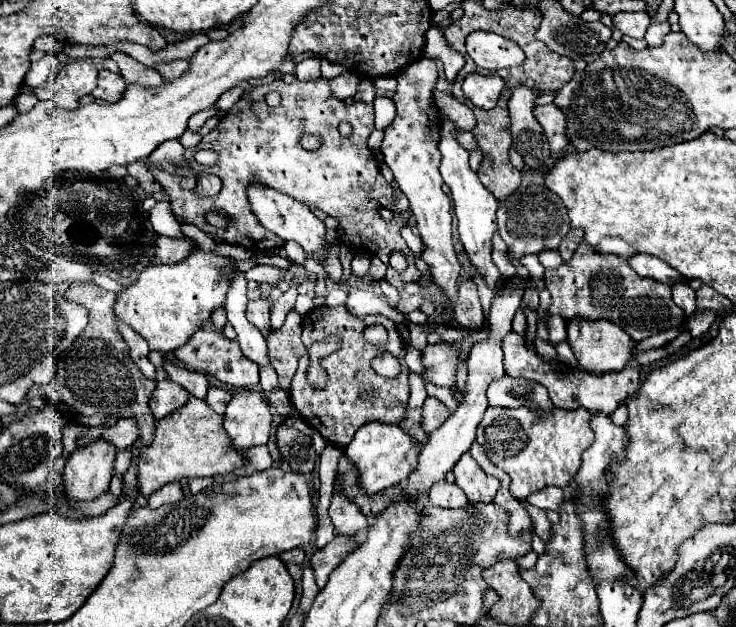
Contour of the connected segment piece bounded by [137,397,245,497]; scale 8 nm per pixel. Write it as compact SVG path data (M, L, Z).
M191 397L179 411L167 419L157 421L155 439L151 445L139 451L139 491L149 497L153 491L167 483L189 479L189 477L215 477L227 475L245 465L241 451L235 451L227 431L223 429L223 415L211 411L203 399Z

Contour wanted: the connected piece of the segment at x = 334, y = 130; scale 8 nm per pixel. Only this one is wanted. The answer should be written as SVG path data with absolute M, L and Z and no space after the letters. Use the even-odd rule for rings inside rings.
M277 75L273 83L261 85L261 87L255 87L255 89L243 93L243 97L221 119L221 123L217 125L217 129L213 129L211 133L207 133L197 147L185 149L185 159L187 159L189 167L193 167L193 173L185 175L185 177L169 175L169 173L163 175L163 191L167 193L169 203L171 203L171 211L173 211L175 219L179 223L197 225L201 231L205 231L209 235L215 235L221 241L229 243L229 245L241 245L241 247L245 247L249 251L259 251L259 249L265 251L265 249L269 249L269 231L263 229L261 223L257 223L255 215L251 215L251 209L247 207L247 183L251 183L251 179L259 179L261 183L267 183L269 187L275 187L277 191L285 191L293 199L299 199L299 201L303 201L307 205L317 205L323 213L337 217L340 223L341 221L343 222L343 230L337 230L338 235L355 255L357 253L369 253L369 255L379 257L383 263L389 263L391 251L397 249L397 251L405 253L405 257L409 261L415 261L413 253L409 251L407 243L401 237L401 227L405 223L401 221L401 215L395 209L393 187L381 175L379 163L375 161L373 153L367 147L367 137L371 135L373 129L375 129L373 127L373 105L367 105L363 101L345 103L345 101L335 99L331 95L329 79L321 77L317 81L307 81L307 83L297 81L293 85L287 85ZM269 91L281 93L281 105L279 107L269 107L265 103L263 97ZM341 121L347 121L353 127L353 131L351 131L349 137L341 137L341 133L339 133L339 123ZM303 133L315 133L315 135L319 135L321 141L323 141L321 149L317 149L317 151L305 151L301 147L301 135ZM199 149L211 149L211 151L215 151L219 155L219 163L215 167L203 167L203 171L199 171L199 173L213 173L213 175L217 175L221 179L223 187L221 187L219 195L215 195L215 197L197 197L195 191L193 191L193 187L195 187L195 173L197 173L195 169L201 167L201 165L195 165L193 153L199 151ZM383 207L393 211L393 215L395 215L393 221L383 221L381 219L379 209L383 209ZM215 209L221 209L221 211L225 211L231 217L231 225L229 227L217 229L217 227L205 223L205 215L209 211L215 211Z

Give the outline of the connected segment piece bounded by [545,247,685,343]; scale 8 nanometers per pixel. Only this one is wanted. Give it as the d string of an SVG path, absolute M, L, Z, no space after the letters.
M579 247L571 265L563 263L559 269L545 269L545 289L551 293L547 313L557 313L565 319L589 317L631 325L623 331L627 331L627 335L637 343L671 327L679 327L685 319L683 309L671 299L671 287L655 279L635 275L635 271L627 267L627 261L617 255L593 253L589 247Z

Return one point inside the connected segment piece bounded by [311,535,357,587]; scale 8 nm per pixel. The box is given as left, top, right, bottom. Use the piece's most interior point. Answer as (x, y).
(323, 561)

